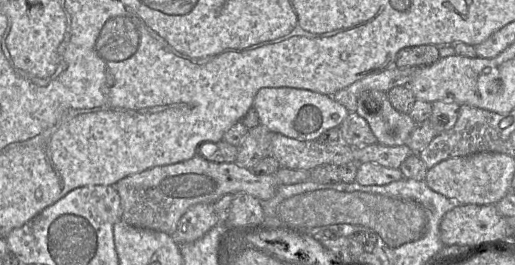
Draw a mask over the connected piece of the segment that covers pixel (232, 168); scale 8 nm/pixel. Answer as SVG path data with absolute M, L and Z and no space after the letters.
M196 154L193 158L164 166L157 166L129 175L113 185L119 193L122 220L128 225L172 236L182 215L199 203L213 204L232 192L244 192L259 200L271 199L278 188L274 175L258 175L237 163L219 163Z

